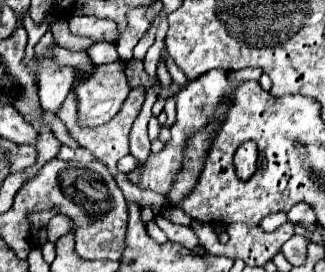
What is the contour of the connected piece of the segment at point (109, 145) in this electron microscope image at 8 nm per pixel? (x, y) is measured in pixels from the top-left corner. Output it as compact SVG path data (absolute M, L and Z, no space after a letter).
M131 90L129 96L127 96L127 100L125 100L125 104L123 104L123 108L119 110L119 114L113 120L109 120L107 124L97 126L97 128L81 128L77 124L77 108L75 108L77 106L77 96L73 92L69 92L69 96L63 102L63 106L61 106L61 110L59 110L57 116L69 128L69 134L81 144L80 149L82 149L85 164L93 162L93 160L101 162L103 166L109 168L109 172L113 174L114 178L117 173L116 164L119 162L119 158L123 158L125 154L129 154L129 130L131 130L131 126L133 126L133 122L137 118L137 110L141 108L141 102L143 102L143 92L141 90Z

